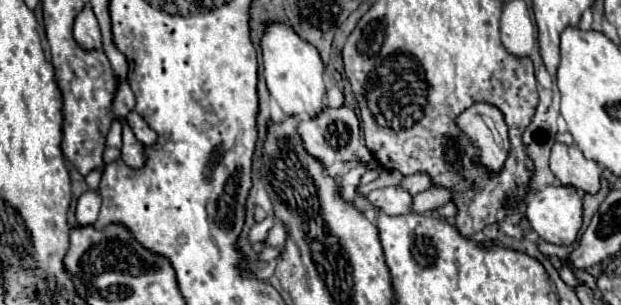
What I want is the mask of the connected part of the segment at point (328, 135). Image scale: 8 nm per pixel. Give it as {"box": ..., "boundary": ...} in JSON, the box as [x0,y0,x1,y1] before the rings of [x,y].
{"box":[299,105,375,167],"boundary":[[[341,105],[337,109],[323,107],[323,111],[319,111],[319,115],[315,115],[315,119],[299,121],[299,133],[301,133],[301,139],[305,143],[305,149],[313,157],[317,157],[325,167],[329,167],[337,159],[341,159],[341,161],[365,161],[371,167],[375,165],[371,151],[361,141],[361,125],[359,125],[355,111],[345,107],[345,105]]]}

